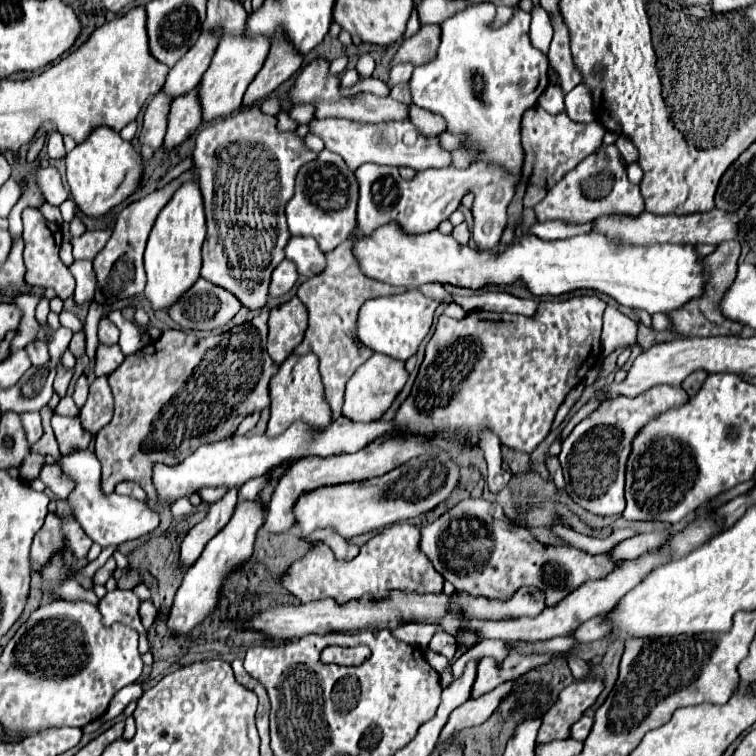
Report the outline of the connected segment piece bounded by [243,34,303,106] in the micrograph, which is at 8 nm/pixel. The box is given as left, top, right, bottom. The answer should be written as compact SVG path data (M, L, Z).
M277 34L263 68L259 70L259 74L249 84L243 96L243 106L251 106L257 100L267 98L279 84L283 84L291 74L299 70L301 62L303 58L291 48L291 44L281 34Z

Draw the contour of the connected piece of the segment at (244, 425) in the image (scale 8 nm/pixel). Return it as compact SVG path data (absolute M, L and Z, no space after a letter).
M255 412L249 415L240 423L235 434L237 435L247 434L247 432L251 431L256 426L259 418L260 418L259 412Z

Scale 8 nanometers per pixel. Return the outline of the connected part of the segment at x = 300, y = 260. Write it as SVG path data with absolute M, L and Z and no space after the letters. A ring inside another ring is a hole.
M291 236L285 246L285 258L293 260L297 272L307 278L319 274L325 266L325 254L319 250L315 238Z

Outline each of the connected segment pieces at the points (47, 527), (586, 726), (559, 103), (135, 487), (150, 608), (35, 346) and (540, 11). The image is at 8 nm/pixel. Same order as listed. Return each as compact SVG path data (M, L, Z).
M47 514L45 524L35 534L31 544L31 560L37 564L47 564L47 560L59 550L71 550L73 556L87 556L91 548L91 538L75 520L61 522L57 514Z
M581 716L581 718L571 726L571 738L583 742L583 740L589 736L591 726L593 726L593 718L589 718L589 716Z
M551 82L545 92L539 96L539 106L543 106L547 112L551 114L557 114L557 112L563 112L565 110L565 104L563 104L563 92L561 88Z
M119 482L119 484L115 486L115 492L117 492L117 494L131 496L131 498L137 498L137 500L147 500L145 490L143 490L137 482Z
M145 600L145 602L141 602L141 606L139 606L139 614L141 614L143 626L149 630L149 626L153 624L153 620L157 618L157 608L153 606L153 602Z
M33 340L33 342L29 342L25 346L25 350L27 350L27 354L29 354L29 358L31 358L31 362L35 366L43 366L47 362L47 346L45 346L45 342Z
M539 5L534 6L531 12L529 37L535 48L547 54L552 37L553 27L547 18L547 12Z

